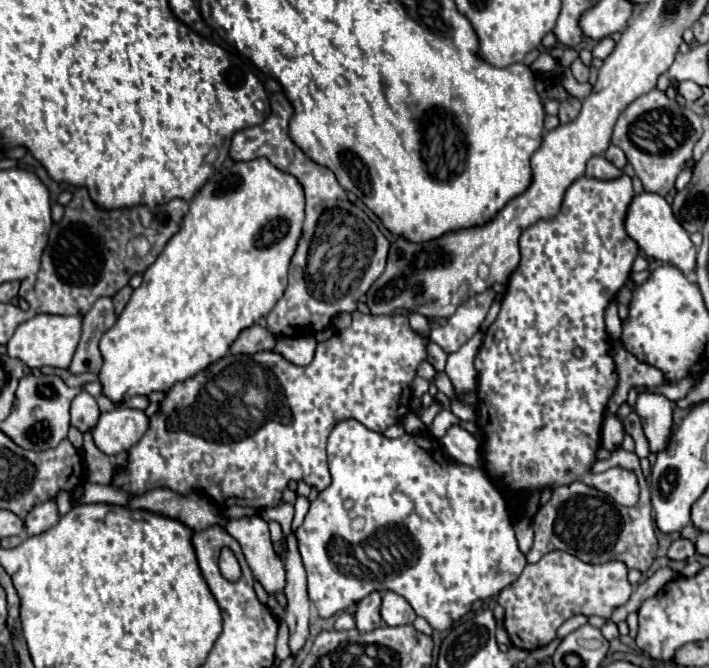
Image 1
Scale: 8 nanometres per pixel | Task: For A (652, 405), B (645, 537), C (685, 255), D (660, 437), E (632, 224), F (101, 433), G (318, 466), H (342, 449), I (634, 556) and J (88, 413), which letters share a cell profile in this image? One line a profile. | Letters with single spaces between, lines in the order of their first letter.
A D
B I
C E
F
G
H
J

